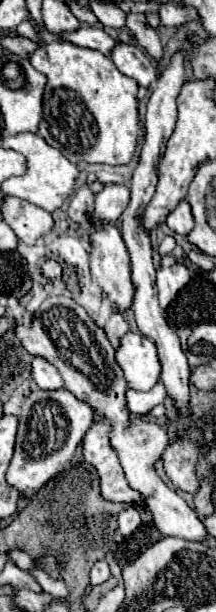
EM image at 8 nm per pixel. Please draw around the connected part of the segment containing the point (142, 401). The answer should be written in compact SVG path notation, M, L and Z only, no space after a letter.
M161 381L149 391L129 389L127 391L127 409L135 415L143 415L143 413L149 413L155 405L163 403L165 397L167 397L167 391L165 391L165 385L161 385Z

